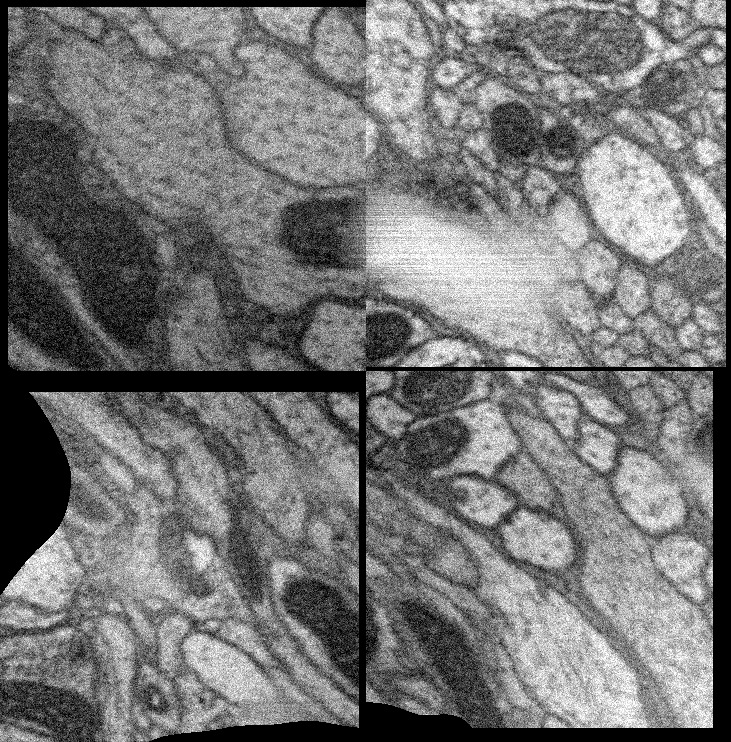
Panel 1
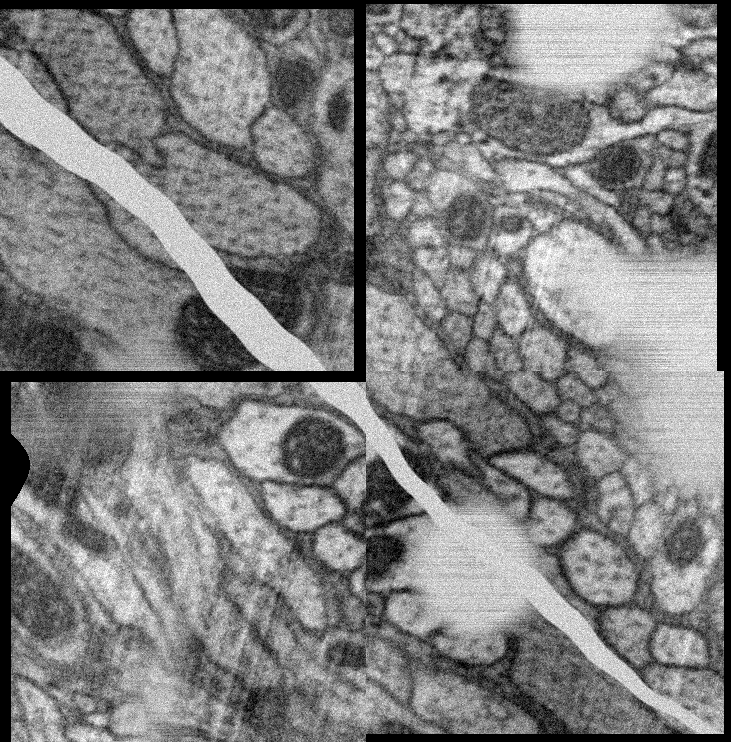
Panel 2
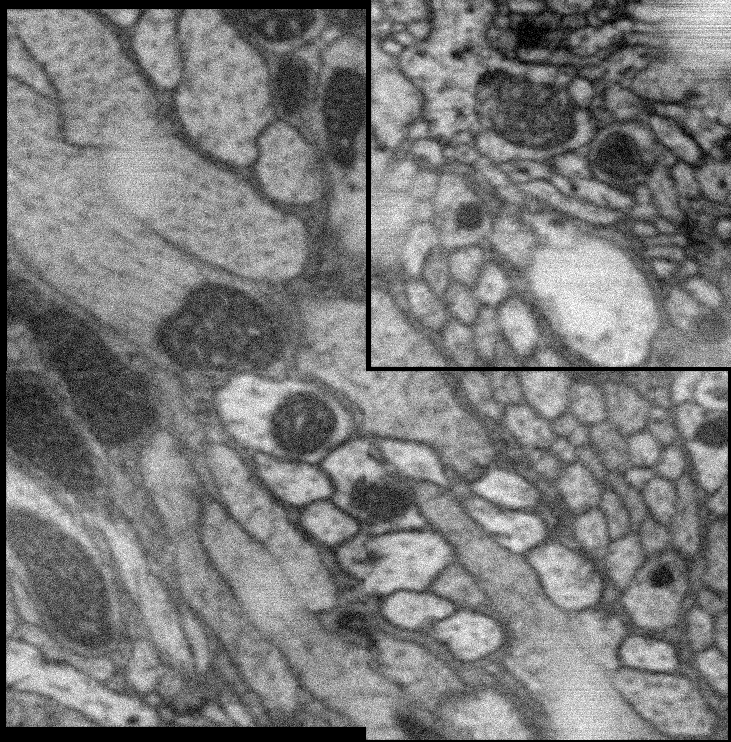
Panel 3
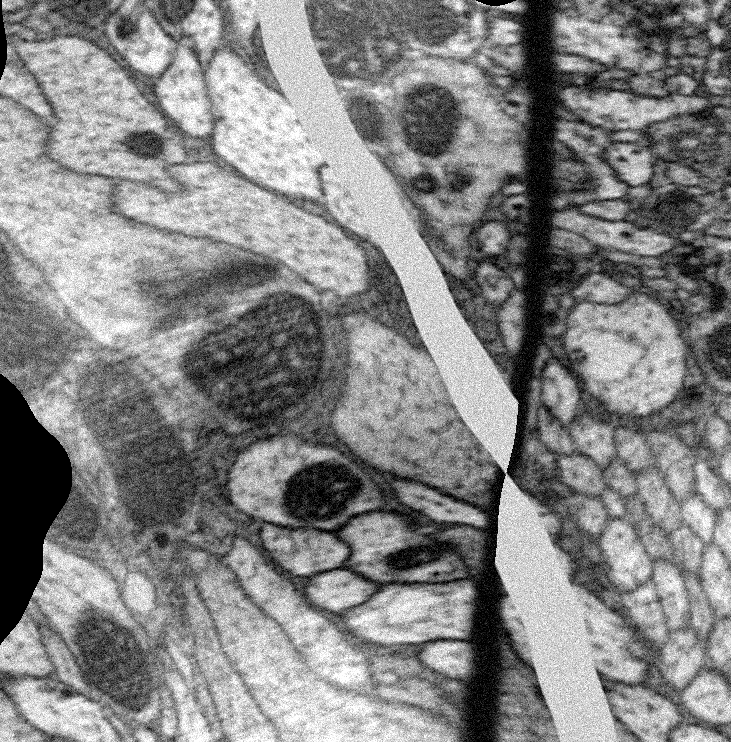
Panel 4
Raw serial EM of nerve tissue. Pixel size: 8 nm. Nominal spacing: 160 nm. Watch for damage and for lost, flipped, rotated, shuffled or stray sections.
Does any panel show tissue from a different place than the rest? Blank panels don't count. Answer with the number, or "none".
none

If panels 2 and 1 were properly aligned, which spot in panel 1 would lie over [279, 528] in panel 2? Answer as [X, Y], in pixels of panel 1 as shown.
[332, 431]

